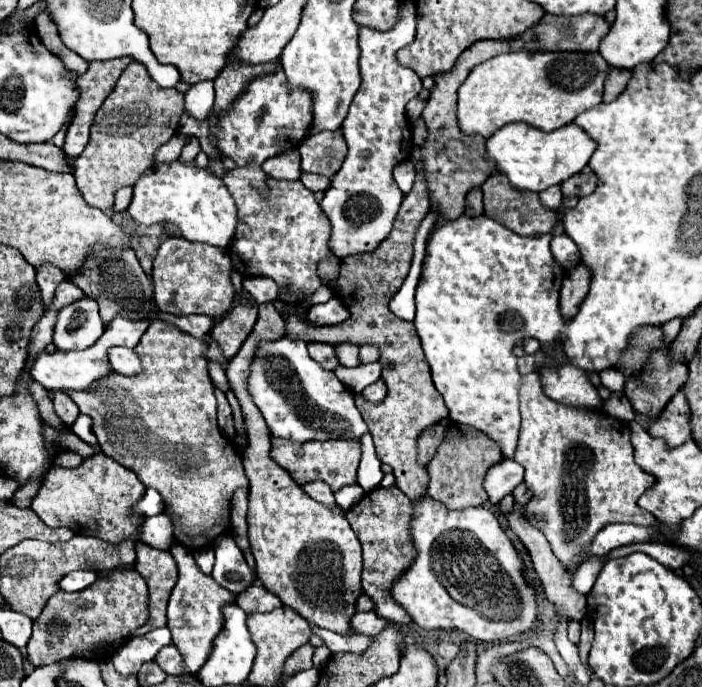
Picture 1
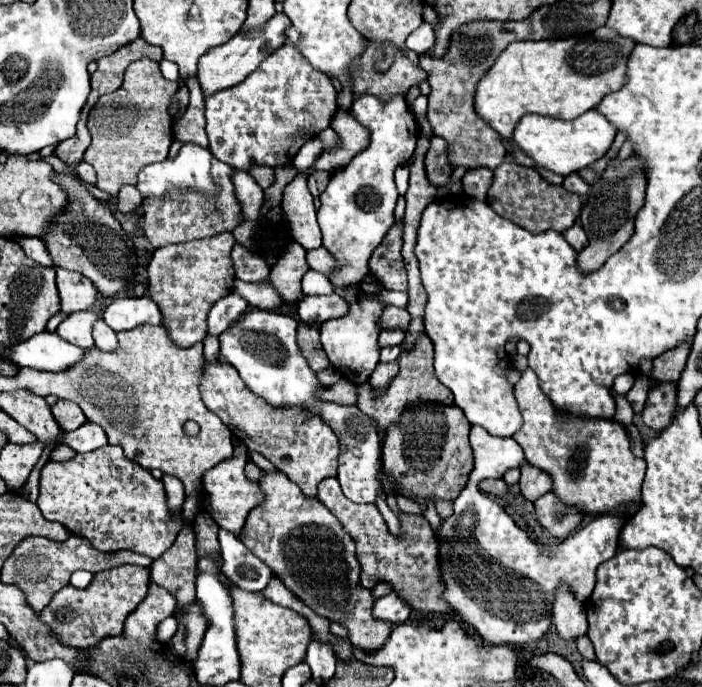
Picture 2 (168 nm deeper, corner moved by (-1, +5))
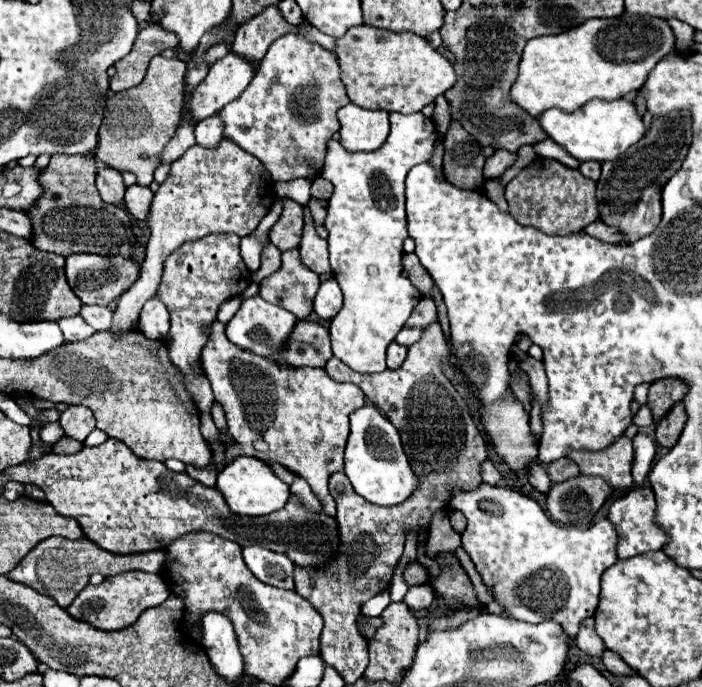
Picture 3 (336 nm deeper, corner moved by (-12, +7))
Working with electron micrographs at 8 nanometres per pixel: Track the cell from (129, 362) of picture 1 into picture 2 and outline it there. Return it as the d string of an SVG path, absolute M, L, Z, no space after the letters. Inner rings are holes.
M99 319L99 321L95 323L95 327L93 327L93 337L95 337L95 347L97 347L97 349L109 351L109 353L111 353L113 349L117 349L117 335L115 335L113 329L109 329L109 327L105 325L103 319Z

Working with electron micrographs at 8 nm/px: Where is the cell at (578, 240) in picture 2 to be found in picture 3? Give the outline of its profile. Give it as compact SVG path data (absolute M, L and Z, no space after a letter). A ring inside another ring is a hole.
M594 221L592 225L588 225L584 229L588 235L600 239L600 241L606 241L606 243L622 243L624 241L624 235L620 235L620 231L616 227L608 227L606 223L602 221Z

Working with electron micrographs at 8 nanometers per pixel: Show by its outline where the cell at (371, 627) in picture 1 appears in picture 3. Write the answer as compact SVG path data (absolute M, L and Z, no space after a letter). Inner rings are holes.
M428 583L418 585L418 587L410 587L406 597L404 597L404 603L410 609L426 609L432 601L434 601L434 591L432 591L432 587Z

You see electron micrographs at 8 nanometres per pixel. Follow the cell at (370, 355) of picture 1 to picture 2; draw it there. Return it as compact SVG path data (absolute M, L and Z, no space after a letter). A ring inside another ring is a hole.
M383 329L379 333L379 347L393 347L393 345L401 345L403 343L405 333L401 331L391 331L391 329Z

